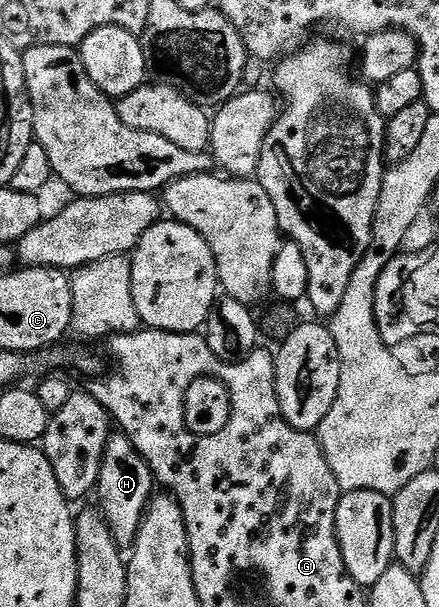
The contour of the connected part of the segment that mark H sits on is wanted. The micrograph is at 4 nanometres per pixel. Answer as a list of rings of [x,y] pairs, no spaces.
[[[113,433],[108,439],[95,493],[100,494],[99,513],[109,526],[110,534],[118,546],[121,548],[135,546],[138,528],[142,528],[142,520],[148,513],[148,503],[154,497],[154,479],[152,469],[148,467],[146,460],[142,460],[134,444],[130,444],[130,440],[122,433]]]

